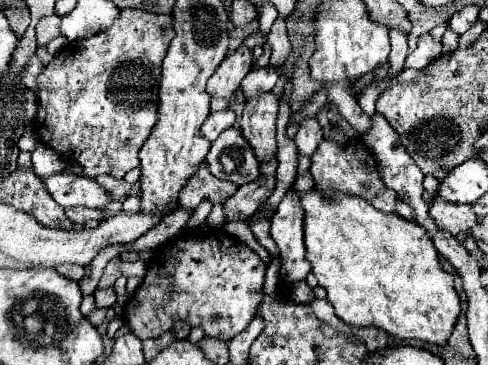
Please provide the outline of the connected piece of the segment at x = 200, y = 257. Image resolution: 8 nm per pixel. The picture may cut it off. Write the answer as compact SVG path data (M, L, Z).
M207 229L201 233L187 233L179 239L173 239L153 251L153 257L147 263L147 275L135 291L135 295L125 305L125 319L129 329L141 339L157 339L167 333L175 321L187 321L191 327L201 327L207 337L217 337L221 341L231 341L237 333L247 329L251 319L257 313L259 303L263 301L263 281L265 281L265 263L261 257L249 249L245 243L235 239L223 229Z

